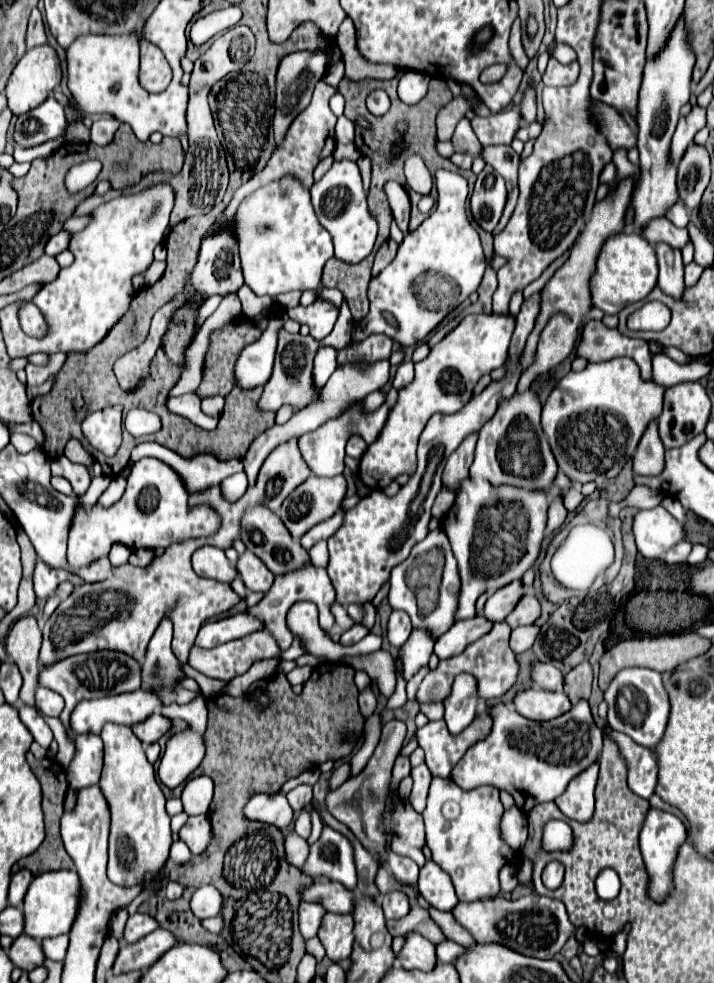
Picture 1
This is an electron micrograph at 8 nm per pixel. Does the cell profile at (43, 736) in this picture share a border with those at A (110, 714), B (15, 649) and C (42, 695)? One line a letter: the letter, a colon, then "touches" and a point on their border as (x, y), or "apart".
A: apart
B: touches (27, 703)
C: touches (39, 712)

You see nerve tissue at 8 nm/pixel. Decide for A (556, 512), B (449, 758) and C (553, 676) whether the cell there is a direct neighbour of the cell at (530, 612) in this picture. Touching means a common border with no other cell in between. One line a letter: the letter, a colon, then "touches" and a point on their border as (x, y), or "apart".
A: apart
B: apart
C: apart

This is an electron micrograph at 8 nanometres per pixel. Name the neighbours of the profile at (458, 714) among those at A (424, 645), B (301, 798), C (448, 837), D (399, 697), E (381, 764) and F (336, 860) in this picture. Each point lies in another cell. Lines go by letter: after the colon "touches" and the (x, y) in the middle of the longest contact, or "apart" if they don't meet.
A: apart
B: apart
C: apart
D: apart
E: apart
F: apart

